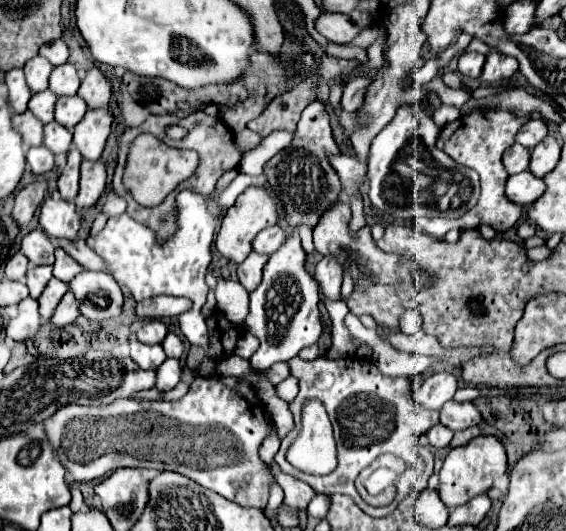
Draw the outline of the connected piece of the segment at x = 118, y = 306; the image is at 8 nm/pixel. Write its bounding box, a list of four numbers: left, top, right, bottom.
[70,271,122,319]

